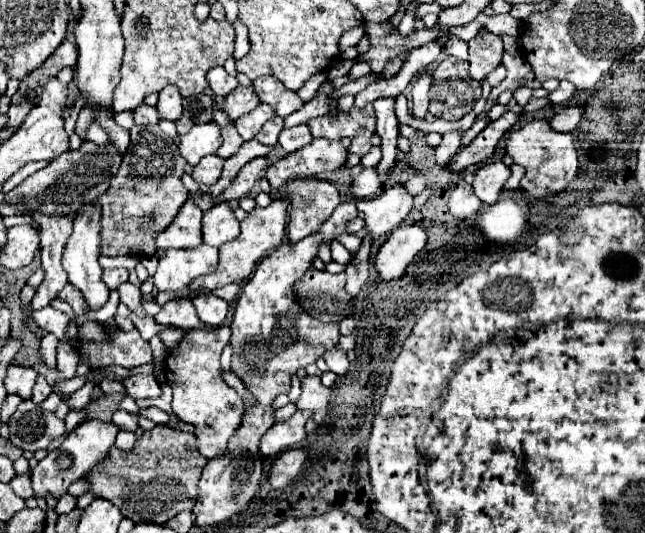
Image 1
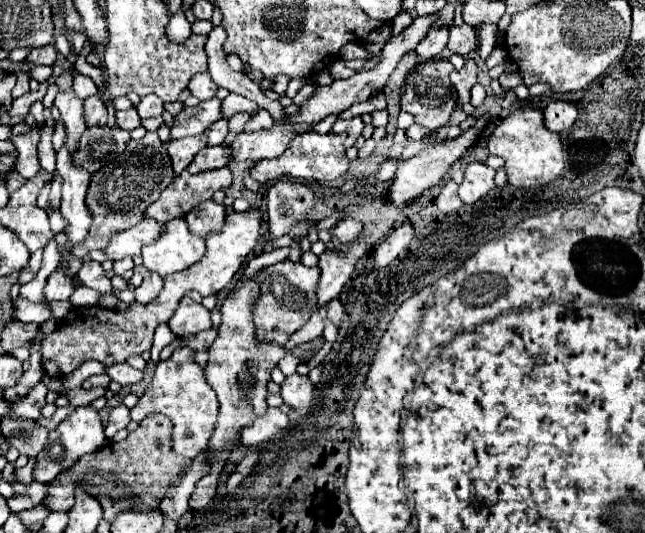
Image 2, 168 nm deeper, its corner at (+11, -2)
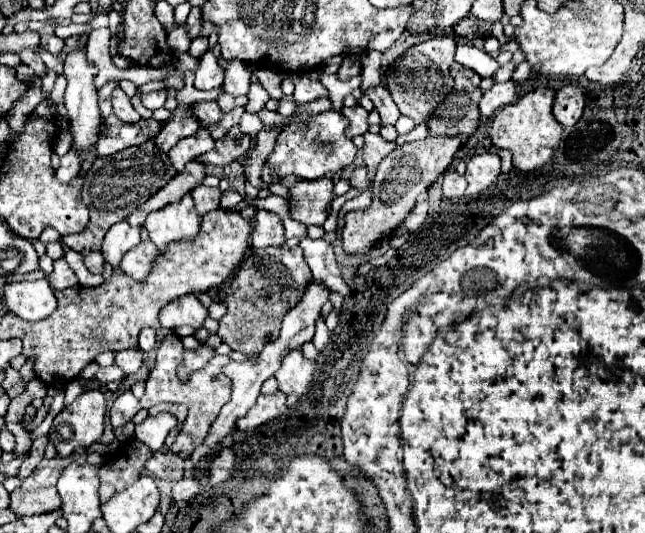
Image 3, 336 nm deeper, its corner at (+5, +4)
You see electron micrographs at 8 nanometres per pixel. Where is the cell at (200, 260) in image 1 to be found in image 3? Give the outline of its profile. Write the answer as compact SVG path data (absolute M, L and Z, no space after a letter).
M183 196L179 202L149 214L145 220L149 240L163 252L171 242L195 240L201 232L201 218L195 214L191 196Z

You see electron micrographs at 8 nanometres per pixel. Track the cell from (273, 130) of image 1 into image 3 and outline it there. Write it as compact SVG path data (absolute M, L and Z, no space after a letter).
M251 84L251 90L249 90L247 98L249 98L249 102L247 102L245 110L247 110L249 114L257 114L259 110L265 108L265 104L267 104L267 100L269 100L269 94L267 94L267 90L265 90L261 84Z

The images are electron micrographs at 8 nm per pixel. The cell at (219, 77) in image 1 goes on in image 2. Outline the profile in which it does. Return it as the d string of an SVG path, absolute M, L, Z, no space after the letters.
M203 72L193 76L193 80L189 82L189 92L199 100L209 100L209 98L215 98L217 84L211 80L209 72Z

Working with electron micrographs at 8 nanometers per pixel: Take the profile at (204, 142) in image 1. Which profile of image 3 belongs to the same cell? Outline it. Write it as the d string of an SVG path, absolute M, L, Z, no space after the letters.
M199 128L193 136L187 136L187 138L183 138L183 142L177 142L169 150L169 158L171 158L171 164L175 166L175 170L181 172L187 162L209 152L211 148L213 148L211 134L205 128Z

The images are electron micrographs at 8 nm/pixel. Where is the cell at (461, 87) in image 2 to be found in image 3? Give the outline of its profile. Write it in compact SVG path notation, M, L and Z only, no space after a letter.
M455 64L453 66L455 90L447 96L447 102L435 110L435 118L431 118L429 132L431 136L471 136L479 124L477 104L481 100L479 90L479 74Z

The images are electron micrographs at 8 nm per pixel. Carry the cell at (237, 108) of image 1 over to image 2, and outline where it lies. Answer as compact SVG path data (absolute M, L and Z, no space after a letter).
M217 98L205 100L195 108L183 108L173 120L169 140L203 134L205 128L209 128L209 124L213 124L219 118L221 118L221 100Z

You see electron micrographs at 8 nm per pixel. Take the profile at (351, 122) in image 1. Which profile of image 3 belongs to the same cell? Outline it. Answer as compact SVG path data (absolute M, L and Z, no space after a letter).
M357 104L357 106L353 106L353 108L343 108L341 114L349 120L349 130L347 130L349 138L367 132L367 128L369 128L369 124L367 124L367 116L369 116L369 112L367 112L363 106Z

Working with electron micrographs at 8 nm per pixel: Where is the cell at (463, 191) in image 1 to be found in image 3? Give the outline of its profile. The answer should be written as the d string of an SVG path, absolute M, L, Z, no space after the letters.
M449 170L443 176L443 196L445 198L463 198L467 188L467 182L463 176L459 176L455 170Z

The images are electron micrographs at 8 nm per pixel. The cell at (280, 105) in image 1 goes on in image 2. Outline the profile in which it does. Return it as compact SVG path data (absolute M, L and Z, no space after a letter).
M229 94L225 100L223 100L223 118L231 118L233 114L237 112L249 112L249 114L255 114L257 112L257 104L253 100L247 100L239 94Z

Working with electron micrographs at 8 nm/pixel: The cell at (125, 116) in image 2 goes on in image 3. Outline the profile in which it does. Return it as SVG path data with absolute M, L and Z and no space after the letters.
M119 84L113 88L111 100L113 100L113 114L115 114L119 120L129 122L129 124L141 120L141 116L139 116L139 114L135 112L135 108L131 106L131 98L121 90Z

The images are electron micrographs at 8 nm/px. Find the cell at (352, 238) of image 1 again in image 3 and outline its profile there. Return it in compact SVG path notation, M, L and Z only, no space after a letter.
M337 176L319 180L303 180L291 188L291 216L303 224L323 226L327 220L327 204L333 200L333 184Z

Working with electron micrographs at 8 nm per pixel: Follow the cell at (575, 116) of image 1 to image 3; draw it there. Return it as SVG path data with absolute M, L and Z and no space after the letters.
M565 86L555 94L553 116L557 118L559 124L571 128L581 118L583 106L585 106L585 92L577 86Z

